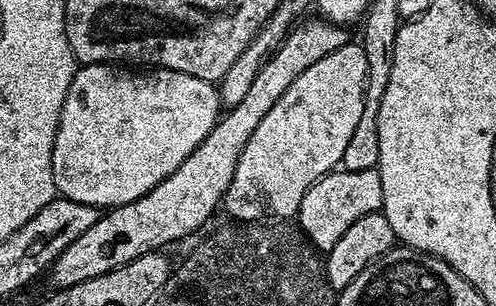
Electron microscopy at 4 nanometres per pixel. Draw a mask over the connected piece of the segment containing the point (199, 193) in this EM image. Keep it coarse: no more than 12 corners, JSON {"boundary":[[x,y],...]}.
{"boundary":[[296,25],[241,104],[144,198],[110,207],[49,267],[55,290],[197,233],[253,128],[349,41]]}

